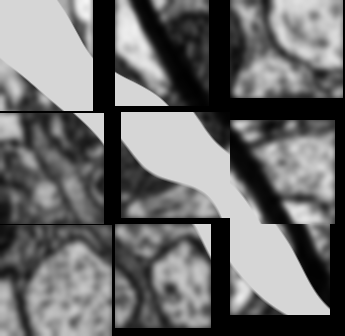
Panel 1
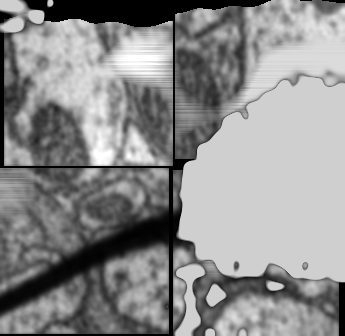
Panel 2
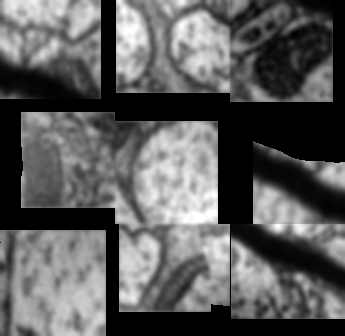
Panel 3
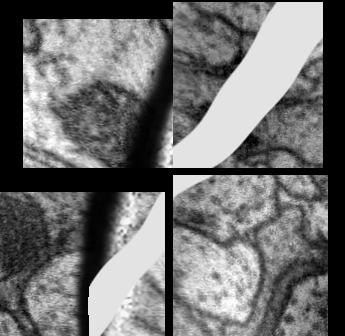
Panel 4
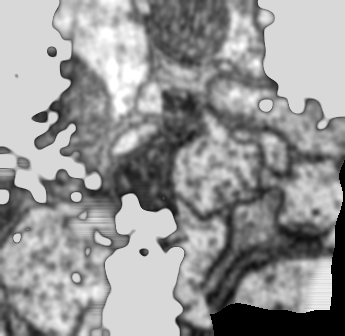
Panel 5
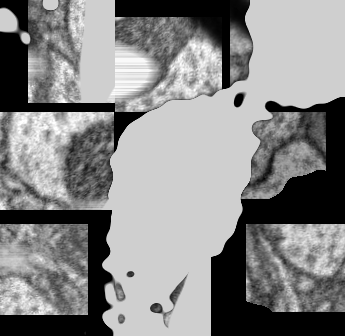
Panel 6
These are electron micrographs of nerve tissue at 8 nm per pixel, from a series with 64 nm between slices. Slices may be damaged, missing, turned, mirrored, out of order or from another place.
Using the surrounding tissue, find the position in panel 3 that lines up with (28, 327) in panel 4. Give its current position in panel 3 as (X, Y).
(131, 212)

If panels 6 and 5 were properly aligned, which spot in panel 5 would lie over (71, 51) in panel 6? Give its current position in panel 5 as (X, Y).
(1, 302)

